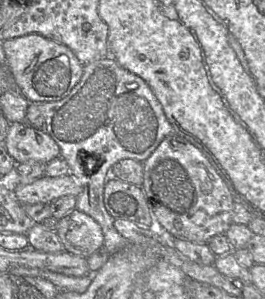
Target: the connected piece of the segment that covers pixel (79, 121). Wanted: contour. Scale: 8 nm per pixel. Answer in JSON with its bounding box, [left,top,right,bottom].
[38,50,173,255]

